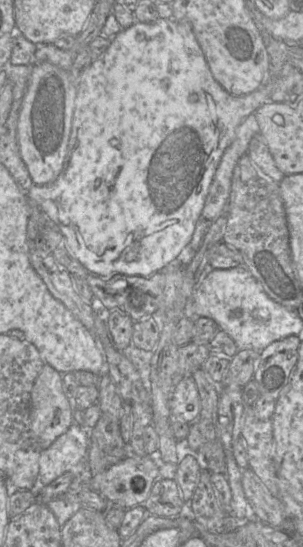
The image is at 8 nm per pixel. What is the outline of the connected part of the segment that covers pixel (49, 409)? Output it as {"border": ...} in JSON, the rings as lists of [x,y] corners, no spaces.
{"border":[[[44,364],[31,390],[30,422],[34,444],[40,449],[48,448],[74,423],[72,404],[63,391],[62,374],[49,364]]]}

